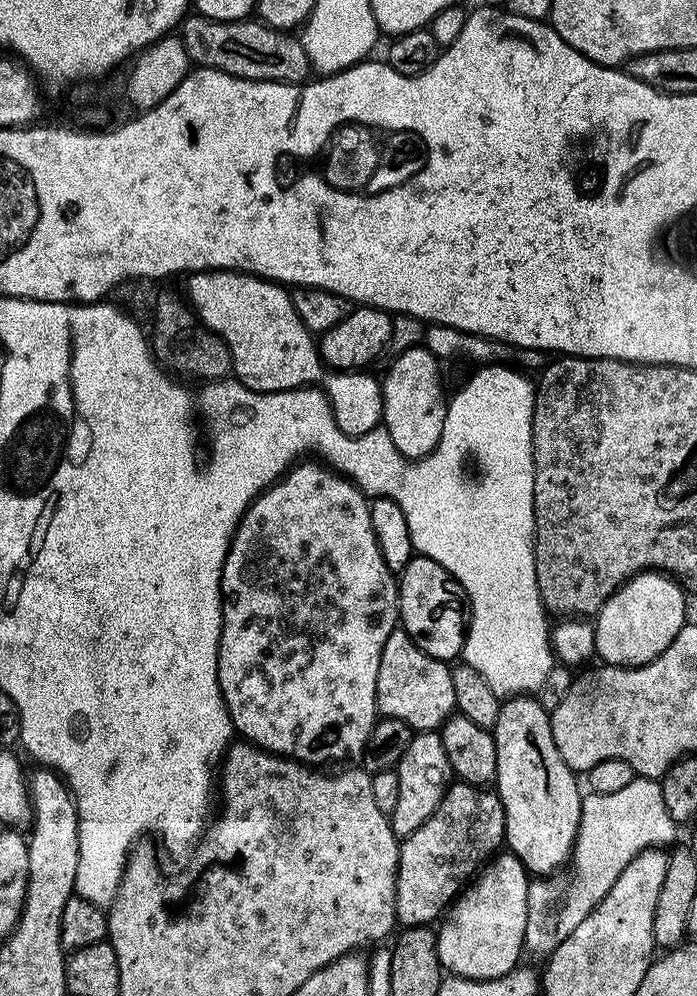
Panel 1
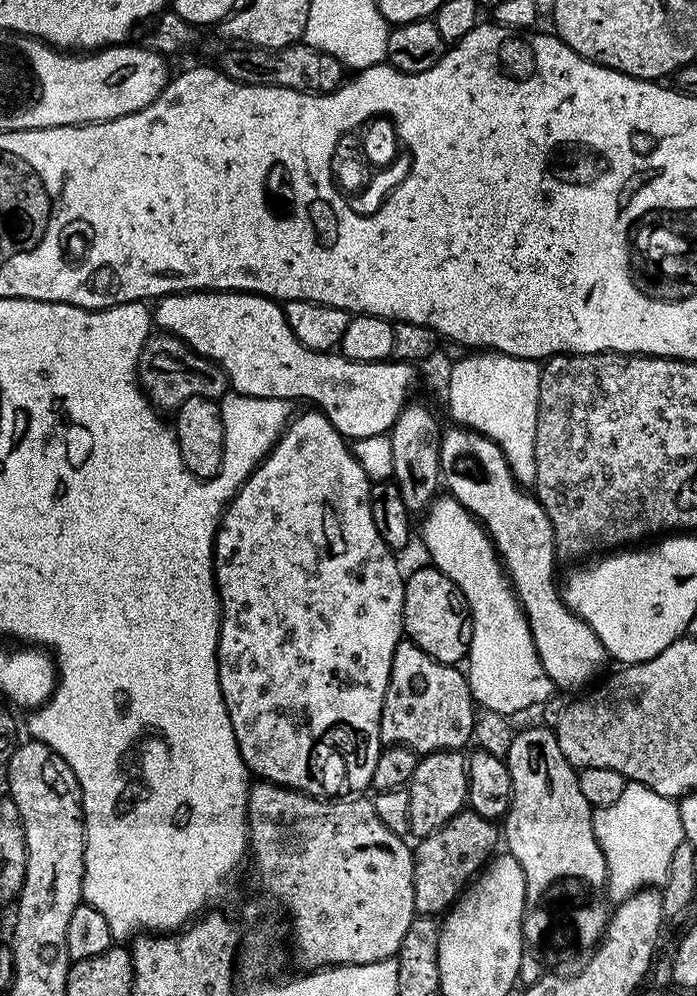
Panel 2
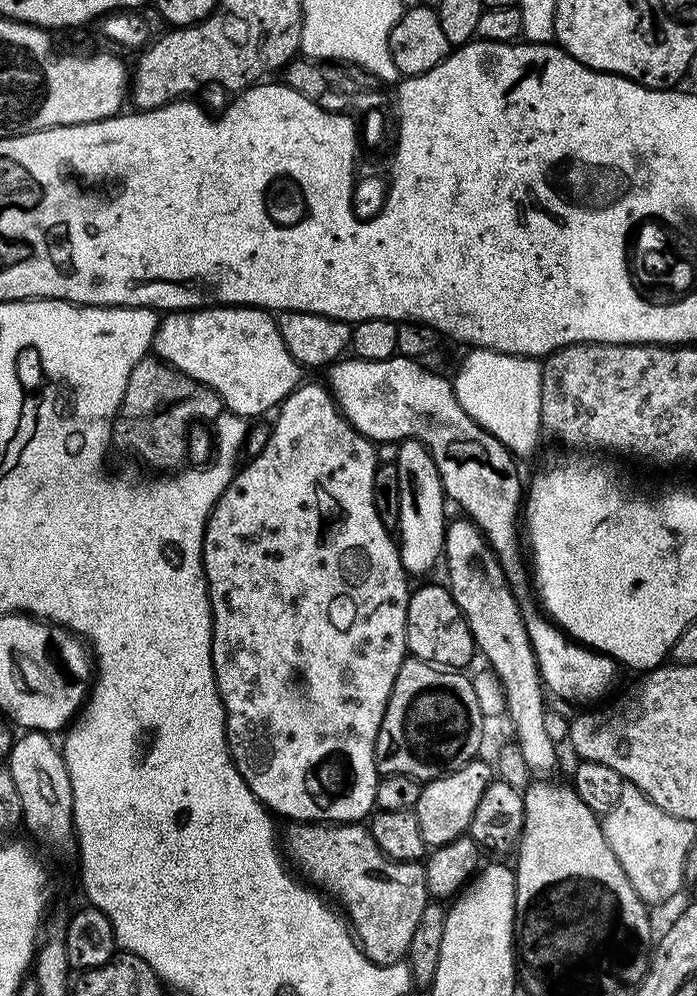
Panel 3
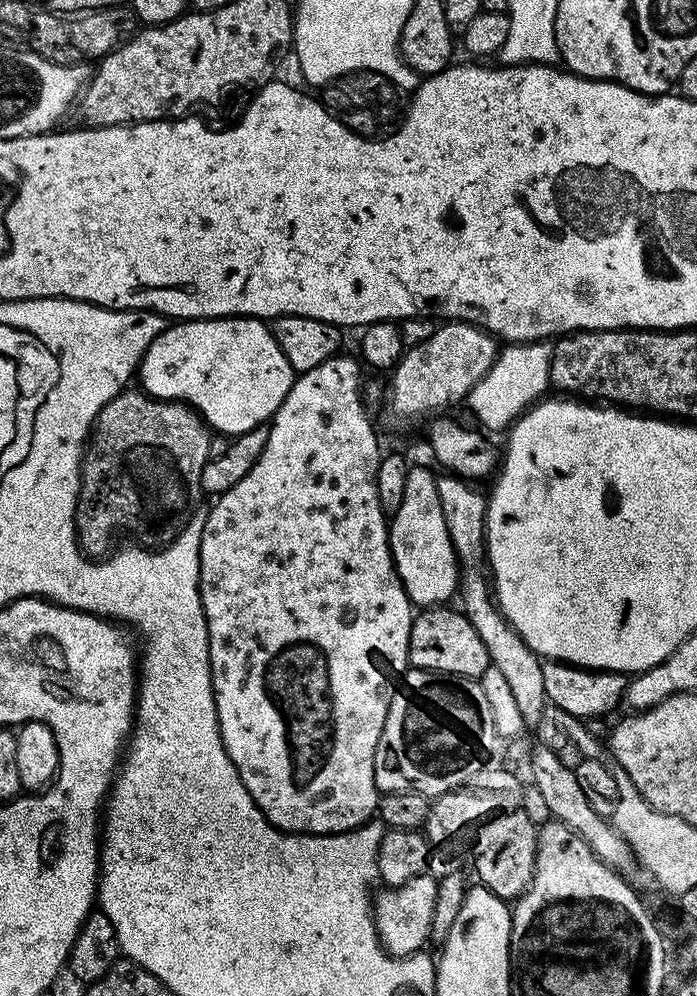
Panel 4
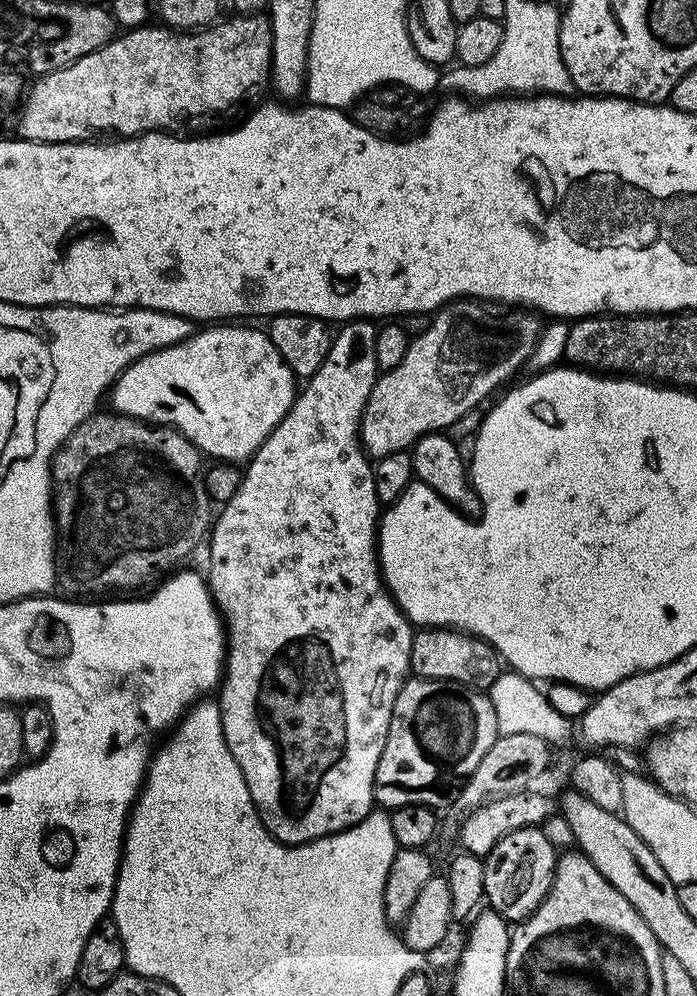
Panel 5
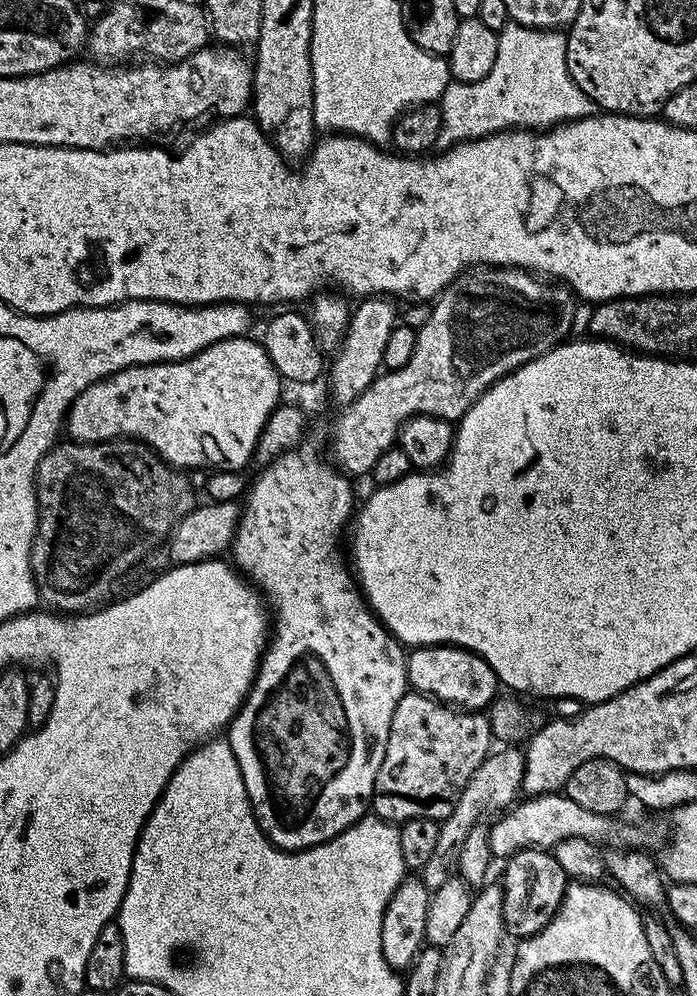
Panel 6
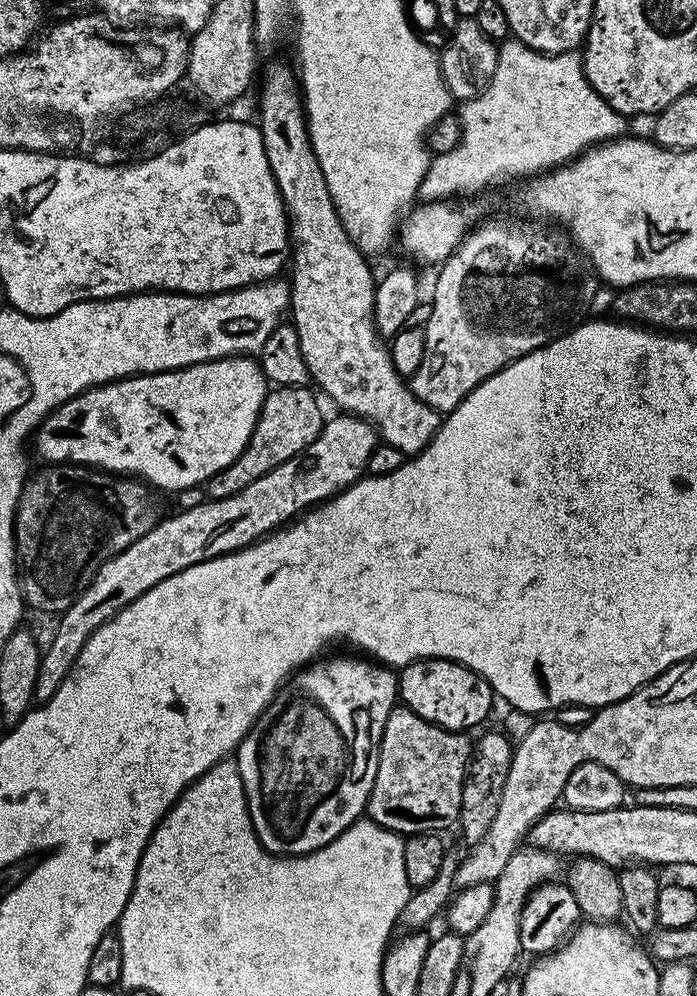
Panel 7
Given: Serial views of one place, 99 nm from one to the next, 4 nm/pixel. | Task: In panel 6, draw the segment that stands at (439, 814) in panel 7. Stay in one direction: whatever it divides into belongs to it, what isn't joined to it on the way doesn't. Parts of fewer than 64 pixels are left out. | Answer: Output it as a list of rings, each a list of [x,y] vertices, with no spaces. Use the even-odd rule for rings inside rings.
[[[407,691],[394,710],[386,754],[378,770],[376,788],[372,791],[370,808],[381,820],[403,822],[410,818],[430,818],[443,821],[454,810],[459,796],[471,776],[494,748],[494,737],[488,716],[480,710],[457,710],[441,704],[420,692]]]

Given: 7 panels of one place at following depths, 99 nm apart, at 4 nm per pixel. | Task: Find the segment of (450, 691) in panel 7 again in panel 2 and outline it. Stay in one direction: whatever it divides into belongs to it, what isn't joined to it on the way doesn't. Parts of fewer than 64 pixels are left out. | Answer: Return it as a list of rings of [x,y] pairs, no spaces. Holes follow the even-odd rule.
[[[435,566],[427,567],[416,568],[412,573],[407,573],[404,582],[404,631],[407,639],[417,644],[430,658],[434,658],[439,664],[456,666],[468,655],[468,601],[447,574]]]

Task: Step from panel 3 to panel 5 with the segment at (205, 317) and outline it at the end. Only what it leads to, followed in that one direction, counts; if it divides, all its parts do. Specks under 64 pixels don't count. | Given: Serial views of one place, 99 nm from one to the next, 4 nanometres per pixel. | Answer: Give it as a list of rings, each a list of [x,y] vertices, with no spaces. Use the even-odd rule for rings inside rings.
[[[220,322],[215,326],[204,326],[201,330],[193,331],[192,335],[185,338],[181,344],[171,344],[165,348],[158,349],[148,356],[138,358],[129,368],[125,368],[120,376],[114,381],[110,389],[110,400],[112,396],[111,411],[122,415],[132,416],[136,420],[145,421],[153,426],[167,426],[175,428],[184,437],[199,448],[205,457],[217,456],[215,459],[220,462],[247,462],[251,460],[255,452],[260,449],[260,443],[270,435],[270,433],[278,426],[278,422],[292,409],[292,402],[296,399],[298,391],[297,377],[293,376],[290,366],[286,366],[286,362],[282,358],[282,354],[278,354],[278,350],[274,350],[274,342],[270,342],[267,331],[256,328],[239,328],[236,322]]]

